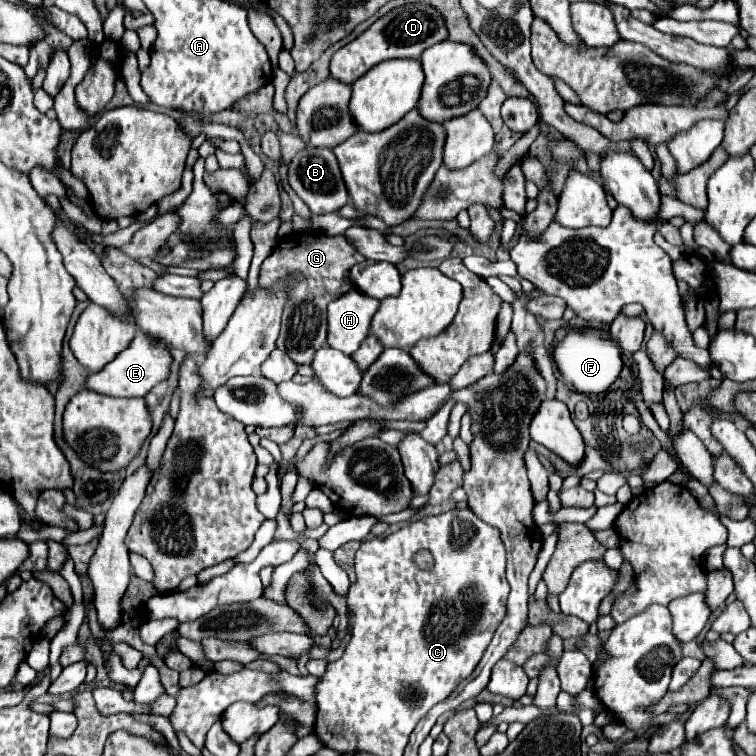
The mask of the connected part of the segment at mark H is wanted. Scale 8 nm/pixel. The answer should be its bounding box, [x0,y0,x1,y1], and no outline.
[327,288,379,356]

